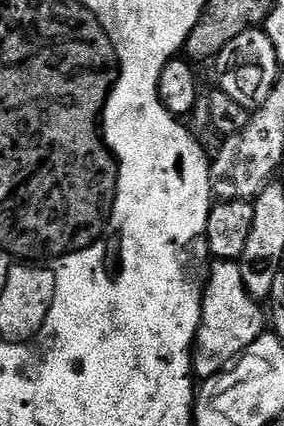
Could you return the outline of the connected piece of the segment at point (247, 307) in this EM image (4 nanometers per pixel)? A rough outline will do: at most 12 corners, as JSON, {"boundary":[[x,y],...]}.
{"boundary":[[238,261],[203,288],[196,379],[228,369],[265,333]]}

